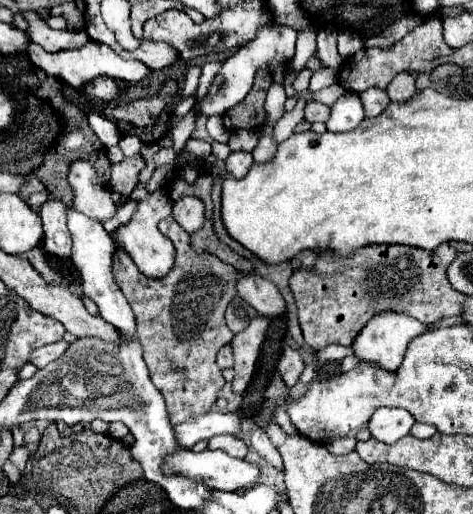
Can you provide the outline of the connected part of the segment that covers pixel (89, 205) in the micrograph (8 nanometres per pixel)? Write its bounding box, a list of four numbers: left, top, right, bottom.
[69,160,117,222]

